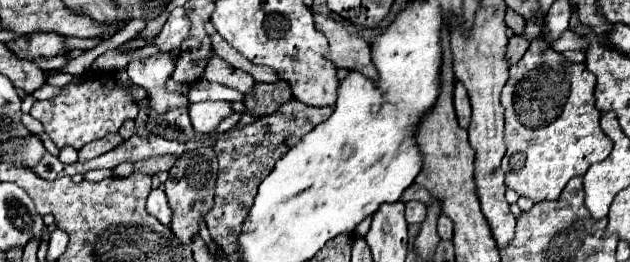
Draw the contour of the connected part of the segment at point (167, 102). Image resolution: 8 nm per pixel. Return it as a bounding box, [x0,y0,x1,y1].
[127,52,189,114]

